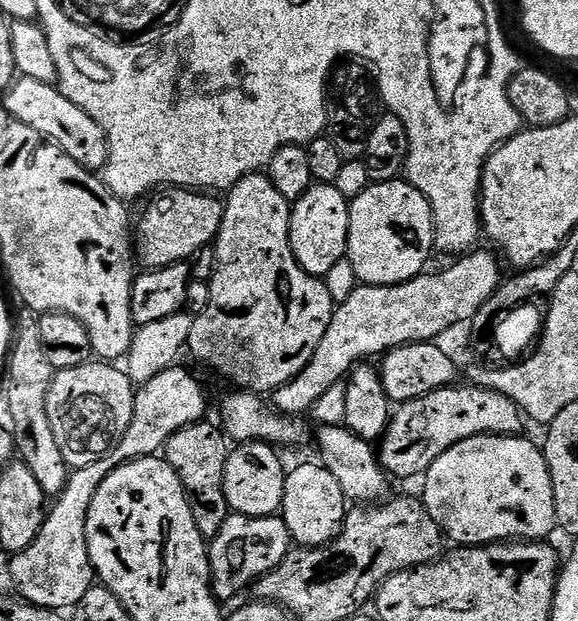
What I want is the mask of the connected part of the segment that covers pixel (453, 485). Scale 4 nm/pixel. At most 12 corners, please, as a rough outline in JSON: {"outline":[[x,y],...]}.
{"outline":[[456,443],[420,499],[462,547],[556,529],[541,448]]}

